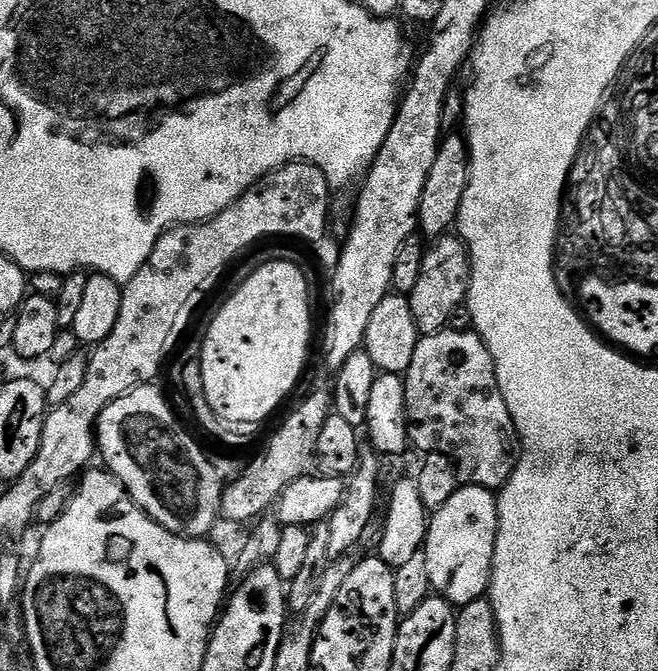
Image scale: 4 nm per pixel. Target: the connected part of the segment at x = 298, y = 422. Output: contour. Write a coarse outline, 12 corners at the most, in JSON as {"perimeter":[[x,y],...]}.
{"perimeter":[[316,392],[223,489],[220,516],[255,522],[305,475],[333,415]]}

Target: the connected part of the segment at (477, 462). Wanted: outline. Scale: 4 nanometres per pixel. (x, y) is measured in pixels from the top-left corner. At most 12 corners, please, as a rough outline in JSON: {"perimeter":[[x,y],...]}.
{"perimeter":[[476,330],[421,335],[408,439],[501,489],[510,410]]}

